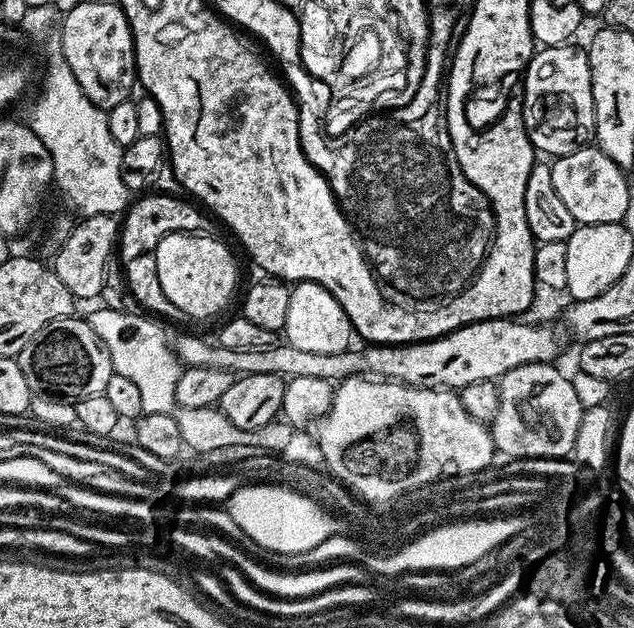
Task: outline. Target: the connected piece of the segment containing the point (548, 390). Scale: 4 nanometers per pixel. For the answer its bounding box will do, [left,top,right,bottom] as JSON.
[489,362,585,458]

